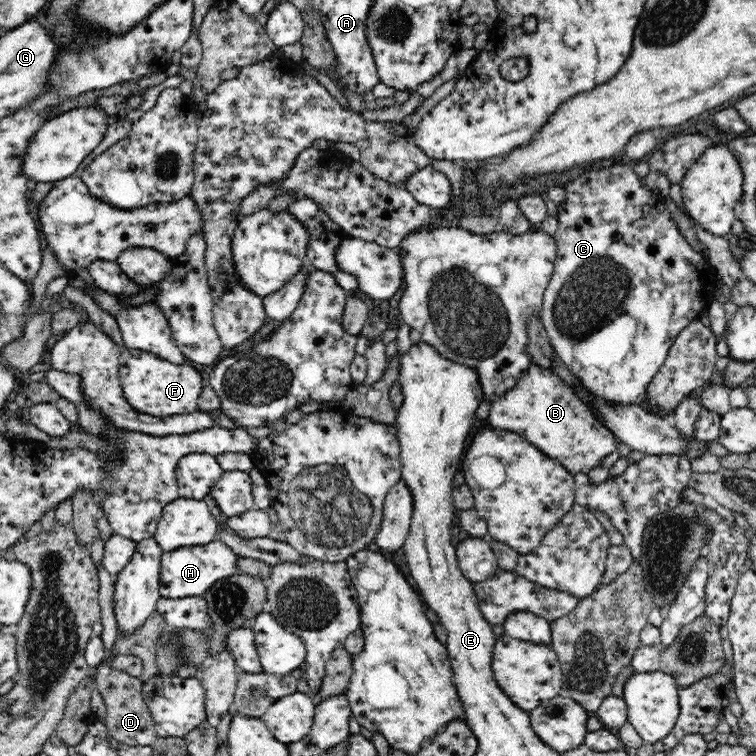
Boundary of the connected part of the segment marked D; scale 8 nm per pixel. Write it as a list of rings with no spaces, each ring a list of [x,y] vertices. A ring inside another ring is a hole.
[[[106,658],[96,668],[94,676],[94,686],[98,688],[106,705],[104,724],[108,727],[108,732],[112,735],[112,738],[118,740],[121,744],[130,747],[152,746],[159,736],[150,709],[142,696],[142,681],[126,672],[114,670],[111,664],[112,659]]]

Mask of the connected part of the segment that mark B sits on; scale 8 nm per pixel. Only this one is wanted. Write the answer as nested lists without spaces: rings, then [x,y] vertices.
[[[536,362],[518,377],[514,388],[491,402],[489,426],[518,433],[550,458],[557,460],[574,476],[587,474],[601,460],[617,450],[617,438],[596,419],[591,407],[576,395],[570,385]]]

